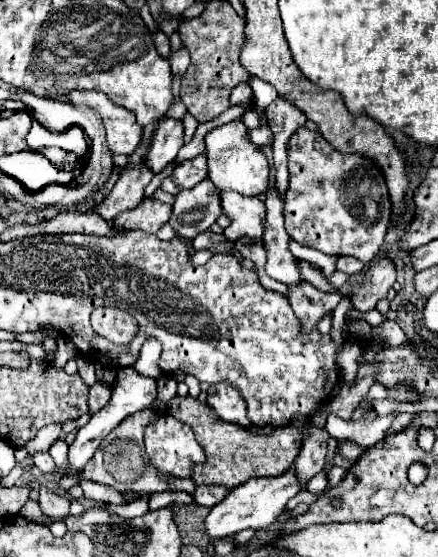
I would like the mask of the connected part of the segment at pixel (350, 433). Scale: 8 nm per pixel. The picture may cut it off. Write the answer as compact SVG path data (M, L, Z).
M334 413L328 415L328 423L326 423L326 431L330 433L332 439L336 439L338 443L354 443L360 449L370 449L374 447L378 441L382 441L386 437L386 429L392 423L392 415L388 417L376 417L376 419L362 419L362 421L344 421L340 417L336 417Z

